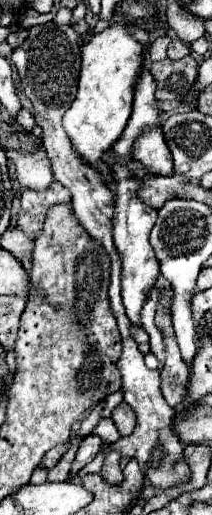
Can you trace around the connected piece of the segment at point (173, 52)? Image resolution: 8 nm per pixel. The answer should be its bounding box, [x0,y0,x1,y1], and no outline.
[168,41,190,59]

